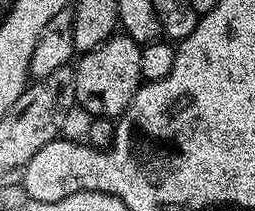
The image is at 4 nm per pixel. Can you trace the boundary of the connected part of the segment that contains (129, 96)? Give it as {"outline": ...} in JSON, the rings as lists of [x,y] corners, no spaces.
{"outline":[[[116,33],[96,49],[85,52],[73,68],[77,106],[100,119],[114,121],[121,117],[144,82],[140,73],[141,52],[139,43],[132,41],[132,37],[125,33]]]}

